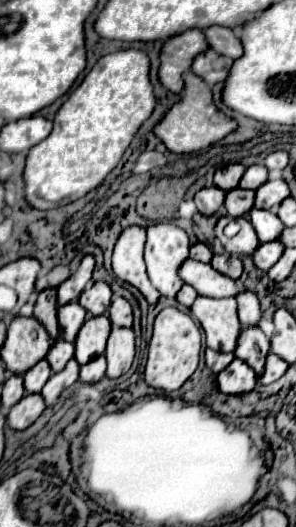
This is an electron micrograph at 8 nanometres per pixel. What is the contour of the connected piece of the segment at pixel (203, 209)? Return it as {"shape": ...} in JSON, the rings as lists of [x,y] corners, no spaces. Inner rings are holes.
{"shape":[[[206,187],[206,189],[202,189],[202,191],[196,193],[194,201],[196,201],[200,213],[206,215],[206,217],[210,217],[210,215],[218,213],[224,207],[224,197],[226,197],[226,193],[222,189],[218,189],[218,187],[208,189]]]}

